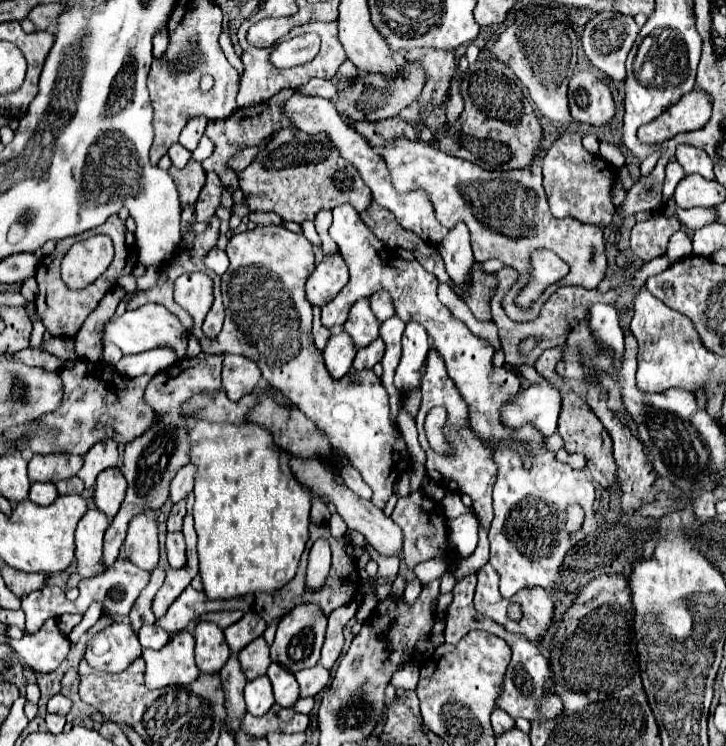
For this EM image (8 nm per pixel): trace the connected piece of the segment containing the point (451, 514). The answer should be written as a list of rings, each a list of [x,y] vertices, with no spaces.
[[[446,493],[446,497],[442,499],[440,505],[442,505],[442,511],[444,511],[444,515],[448,519],[454,519],[454,517],[458,517],[462,513],[472,513],[472,509],[468,509],[468,507],[462,505],[460,495],[456,495],[456,493]]]

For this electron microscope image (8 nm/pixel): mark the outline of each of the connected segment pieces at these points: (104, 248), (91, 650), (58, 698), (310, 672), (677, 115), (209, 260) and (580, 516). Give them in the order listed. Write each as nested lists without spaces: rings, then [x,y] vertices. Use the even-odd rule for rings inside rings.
[[[96,235],[74,243],[62,259],[62,281],[72,291],[84,289],[106,271],[112,257],[114,247],[106,235]]]
[[[112,623],[90,637],[84,659],[96,671],[122,673],[140,653],[142,647],[136,633],[130,633],[126,623]]]
[[[54,695],[50,701],[48,701],[48,713],[60,713],[60,715],[66,715],[70,711],[70,699],[64,697],[64,695]]]
[[[322,665],[302,669],[302,673],[296,673],[296,681],[300,685],[300,697],[314,697],[328,685],[328,679],[330,673]]]
[[[694,89],[666,109],[666,113],[662,113],[658,119],[638,129],[638,139],[648,145],[662,145],[678,133],[700,129],[710,119],[710,113],[710,99],[700,89]]]
[[[214,247],[208,255],[206,255],[206,267],[212,269],[214,273],[222,275],[228,269],[228,257],[224,251],[220,251],[218,247]]]
[[[576,503],[568,505],[568,509],[566,509],[566,525],[564,525],[566,533],[572,533],[572,535],[578,533],[582,523],[584,523],[584,509],[580,505],[576,505]]]

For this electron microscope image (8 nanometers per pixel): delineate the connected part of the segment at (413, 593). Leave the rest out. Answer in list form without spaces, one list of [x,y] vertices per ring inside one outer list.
[[[414,577],[412,581],[408,581],[406,583],[406,589],[404,589],[404,597],[406,597],[406,601],[416,601],[418,599],[418,595],[420,595],[420,589],[422,589],[422,581],[418,579],[418,577]]]

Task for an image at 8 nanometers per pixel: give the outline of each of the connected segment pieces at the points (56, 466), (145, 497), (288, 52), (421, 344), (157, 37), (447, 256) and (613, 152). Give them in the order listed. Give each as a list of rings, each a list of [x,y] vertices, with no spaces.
[[[34,455],[28,463],[28,477],[32,483],[36,481],[62,481],[70,479],[78,473],[84,459],[80,455]]]
[[[200,353],[194,359],[186,357],[182,361],[176,361],[172,367],[168,367],[162,373],[158,373],[150,381],[150,385],[146,389],[146,401],[158,411],[158,421],[142,437],[138,437],[130,445],[126,445],[122,473],[126,477],[126,481],[128,481],[128,491],[126,491],[126,499],[124,499],[118,515],[112,519],[112,523],[110,523],[110,527],[108,527],[108,531],[104,535],[102,559],[106,561],[108,567],[118,559],[120,545],[122,545],[122,541],[126,537],[126,529],[128,529],[130,519],[134,515],[142,513],[142,511],[160,509],[168,499],[170,481],[174,479],[178,469],[188,465],[186,449],[190,445],[188,445],[184,417],[180,413],[180,407],[192,395],[202,393],[202,391],[214,393],[222,385],[220,383],[220,371],[222,371],[220,361],[222,361],[222,355]]]
[[[304,33],[288,41],[280,41],[270,53],[270,63],[277,68],[291,68],[312,61],[320,49],[316,33]]]
[[[410,321],[402,337],[402,359],[394,377],[394,385],[398,391],[402,391],[402,387],[414,389],[414,385],[420,385],[422,365],[426,361],[428,351],[430,351],[430,345],[428,345],[426,329]]]
[[[162,27],[160,31],[156,31],[154,33],[154,37],[152,37],[152,53],[154,53],[154,57],[160,57],[160,53],[164,53],[166,51],[166,45],[168,45],[168,35],[166,35],[166,27]]]
[[[458,223],[454,229],[450,229],[442,243],[438,245],[438,251],[442,253],[446,271],[456,283],[456,287],[462,291],[468,289],[470,265],[474,263],[474,257],[470,249],[470,233],[466,223]]]
[[[600,141],[600,157],[604,159],[604,161],[608,161],[610,165],[614,165],[616,169],[620,169],[622,165],[624,165],[624,155],[622,155],[622,151],[618,149],[618,147],[614,147],[612,143],[608,143],[608,141]]]

